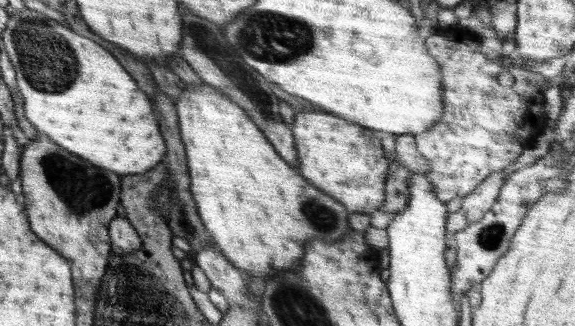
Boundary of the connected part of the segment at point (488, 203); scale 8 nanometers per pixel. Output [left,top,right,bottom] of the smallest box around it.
[461,170,505,223]

